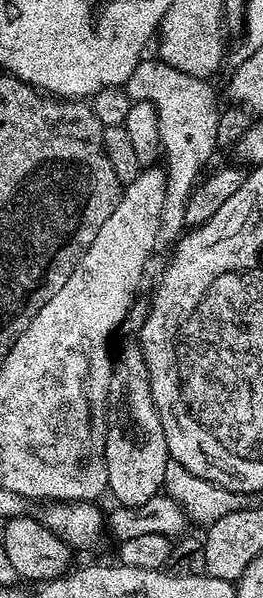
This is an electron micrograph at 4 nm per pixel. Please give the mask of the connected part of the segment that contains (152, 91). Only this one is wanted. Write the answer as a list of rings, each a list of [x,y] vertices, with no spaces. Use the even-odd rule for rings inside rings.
[[[144,59],[133,71],[133,75],[129,75],[125,86],[125,92],[132,102],[147,100],[153,105],[160,121],[161,157],[163,161],[167,160],[167,190],[159,216],[159,241],[163,243],[180,240],[185,229],[187,196],[196,184],[203,164],[217,152],[217,125],[221,105],[215,102],[211,83],[210,80],[179,71],[163,60]]]

